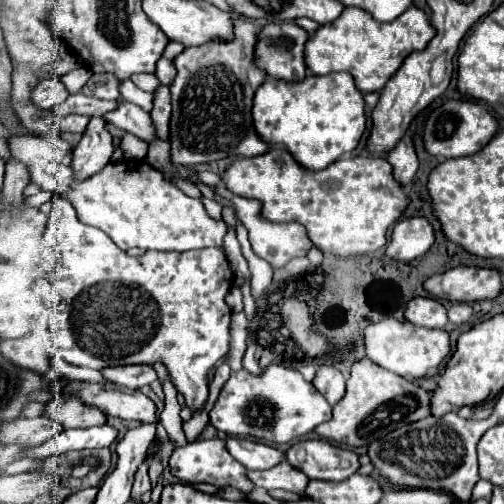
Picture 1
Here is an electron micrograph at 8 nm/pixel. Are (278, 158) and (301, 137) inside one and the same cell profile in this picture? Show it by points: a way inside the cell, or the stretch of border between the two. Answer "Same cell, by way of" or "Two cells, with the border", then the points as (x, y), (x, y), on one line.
Two cells, with the border (271, 146), (281, 145), (281, 147), (285, 147), (304, 168), (313, 171), (323, 170), (341, 157), (351, 155)

